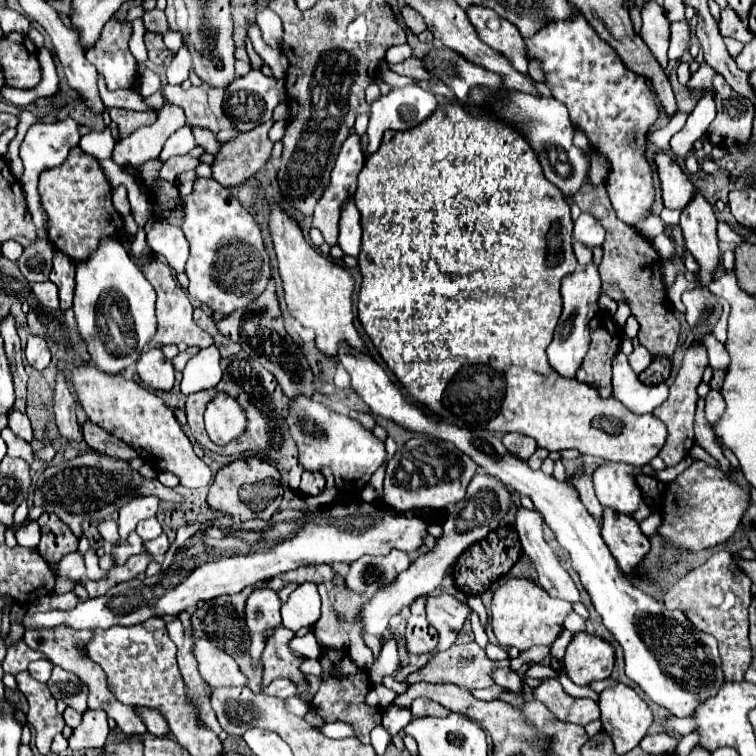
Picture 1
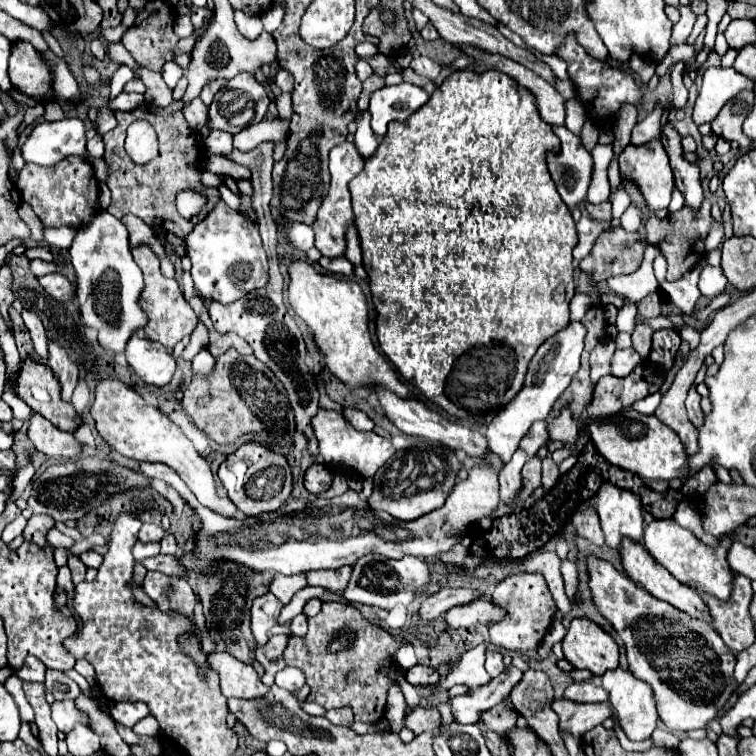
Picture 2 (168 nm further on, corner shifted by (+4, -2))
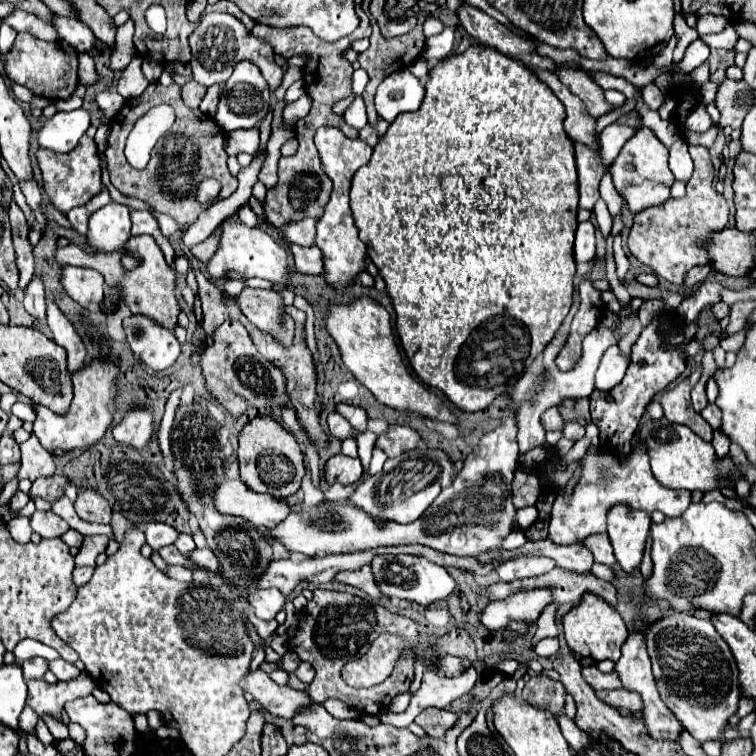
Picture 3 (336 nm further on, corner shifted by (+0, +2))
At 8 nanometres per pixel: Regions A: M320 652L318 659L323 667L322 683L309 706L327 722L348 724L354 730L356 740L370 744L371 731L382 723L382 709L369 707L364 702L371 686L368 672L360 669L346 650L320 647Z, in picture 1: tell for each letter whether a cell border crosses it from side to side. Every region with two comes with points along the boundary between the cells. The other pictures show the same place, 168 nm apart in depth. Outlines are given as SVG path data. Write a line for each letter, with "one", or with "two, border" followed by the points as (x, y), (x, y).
A: one

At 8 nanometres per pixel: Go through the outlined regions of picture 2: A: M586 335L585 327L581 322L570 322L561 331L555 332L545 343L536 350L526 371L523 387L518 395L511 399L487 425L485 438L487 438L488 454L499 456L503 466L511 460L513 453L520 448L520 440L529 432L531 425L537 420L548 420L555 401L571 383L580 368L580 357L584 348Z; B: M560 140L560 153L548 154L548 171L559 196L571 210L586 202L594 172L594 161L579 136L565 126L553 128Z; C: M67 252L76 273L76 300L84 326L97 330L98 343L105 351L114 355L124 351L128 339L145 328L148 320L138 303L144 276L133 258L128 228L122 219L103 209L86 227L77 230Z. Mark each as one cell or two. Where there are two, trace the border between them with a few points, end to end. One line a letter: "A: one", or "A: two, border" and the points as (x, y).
A: one
B: one
C: one

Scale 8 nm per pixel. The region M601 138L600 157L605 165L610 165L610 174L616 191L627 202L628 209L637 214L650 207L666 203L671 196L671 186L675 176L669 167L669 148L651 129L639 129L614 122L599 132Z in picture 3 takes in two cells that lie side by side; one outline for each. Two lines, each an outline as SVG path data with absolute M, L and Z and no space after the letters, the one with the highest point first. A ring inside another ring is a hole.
M614 122L599 132L601 138L600 157L605 165L613 164L625 143L635 135L637 128Z
M640 127L622 147L613 164L610 164L614 187L633 213L663 205L672 197L671 186L676 179L668 161L669 148L659 141L651 129Z

